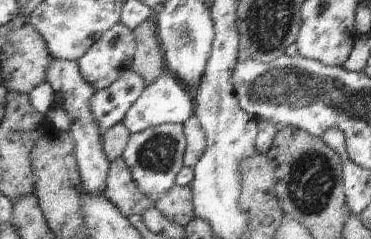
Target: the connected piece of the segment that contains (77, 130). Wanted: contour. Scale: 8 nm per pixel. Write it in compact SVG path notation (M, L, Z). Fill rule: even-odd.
M54 58L46 68L45 81L53 89L53 103L60 106L71 121L68 133L74 140L74 157L82 180L82 189L92 196L105 195L106 178L109 172L109 161L102 149L102 137L99 134L97 121L90 111L89 99L95 89L82 77L76 60Z

